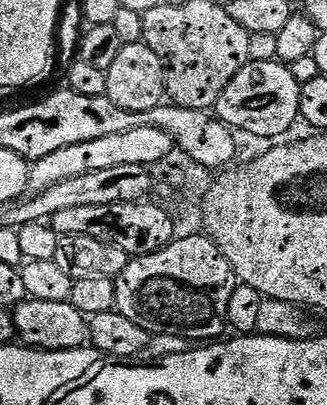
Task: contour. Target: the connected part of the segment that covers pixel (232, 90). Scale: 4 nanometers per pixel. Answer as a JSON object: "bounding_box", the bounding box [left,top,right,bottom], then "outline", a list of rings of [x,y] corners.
{"bounding_box":[215,58,302,138],"outline":[[[270,58],[270,60],[257,60],[254,59],[252,62],[246,64],[243,70],[239,70],[239,74],[235,74],[235,78],[231,78],[231,82],[221,91],[221,97],[217,99],[215,105],[215,115],[217,119],[222,120],[224,124],[229,125],[230,128],[234,130],[240,130],[242,128],[245,132],[250,132],[253,136],[277,136],[273,138],[281,138],[284,132],[289,132],[293,128],[293,123],[298,123],[299,117],[301,115],[301,85],[302,81],[297,80],[297,76],[292,72],[290,65],[288,63],[282,62],[276,58]]]}

